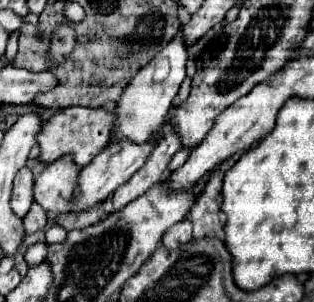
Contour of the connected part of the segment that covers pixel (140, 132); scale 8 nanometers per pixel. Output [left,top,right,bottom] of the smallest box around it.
[111,27,187,143]

